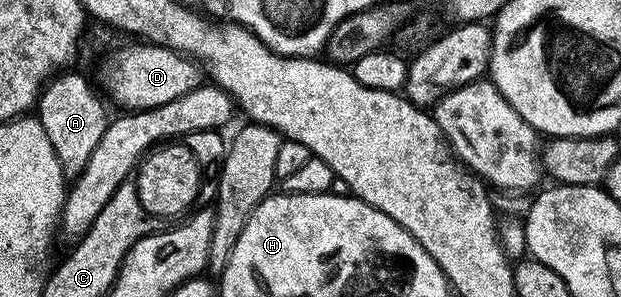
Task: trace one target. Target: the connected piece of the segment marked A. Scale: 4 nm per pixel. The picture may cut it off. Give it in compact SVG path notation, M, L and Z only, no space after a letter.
M69 71L58 72L45 82L41 96L37 98L35 116L43 123L43 131L47 131L51 147L55 147L55 155L66 178L74 179L87 167L88 160L91 159L92 152L103 137L111 117L110 114L105 114L106 102L99 96L96 88L93 90L89 86L89 81L83 74L65 72Z

